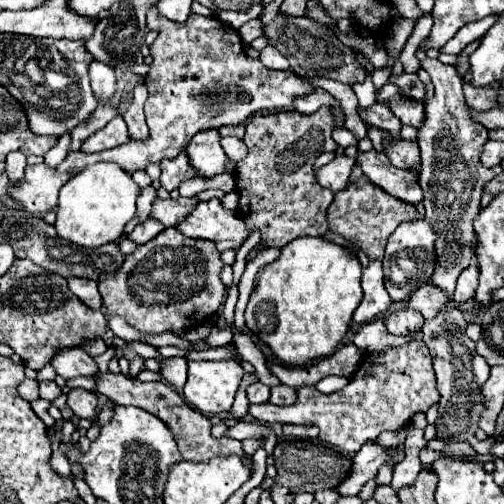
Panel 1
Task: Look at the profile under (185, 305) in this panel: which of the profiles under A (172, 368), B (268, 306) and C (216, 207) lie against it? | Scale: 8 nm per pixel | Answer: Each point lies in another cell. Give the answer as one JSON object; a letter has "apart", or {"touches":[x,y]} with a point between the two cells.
{"A":"apart","B":"apart","C":{"touches":[199,238]}}

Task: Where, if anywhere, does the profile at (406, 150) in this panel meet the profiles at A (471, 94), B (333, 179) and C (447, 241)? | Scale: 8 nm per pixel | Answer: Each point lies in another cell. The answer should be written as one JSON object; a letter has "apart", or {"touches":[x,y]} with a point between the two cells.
{"A":"apart","B":"apart","C":{"touches":[420,157]}}

